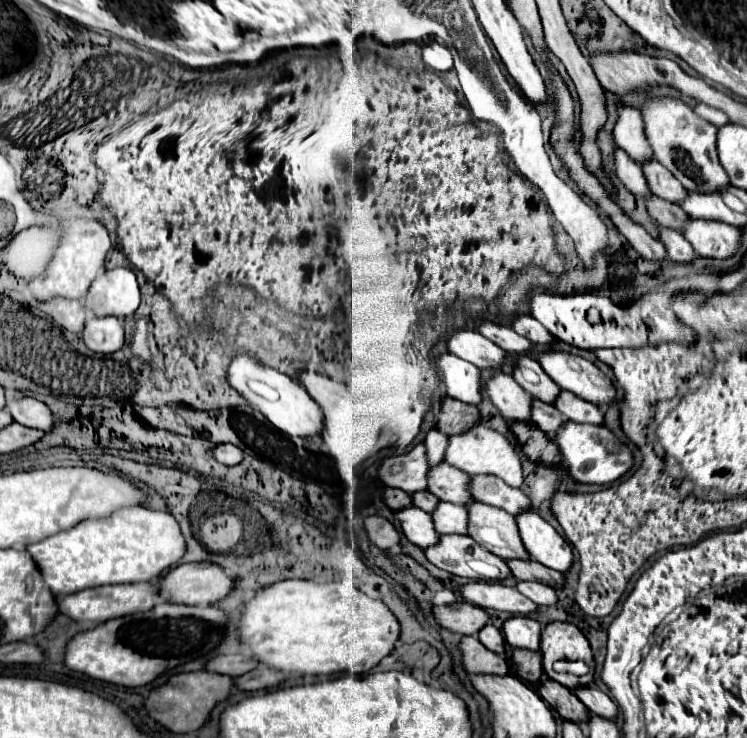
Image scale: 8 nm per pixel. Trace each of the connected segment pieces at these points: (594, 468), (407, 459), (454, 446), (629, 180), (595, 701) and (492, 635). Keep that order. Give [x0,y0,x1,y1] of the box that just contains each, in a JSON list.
[[552,421,634,485],[378,443,430,493],[446,425,524,487],[614,147,652,199],[574,687,618,721],[480,625,506,655]]

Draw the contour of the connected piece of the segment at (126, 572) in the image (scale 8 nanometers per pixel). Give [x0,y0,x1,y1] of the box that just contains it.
[28,507,186,595]

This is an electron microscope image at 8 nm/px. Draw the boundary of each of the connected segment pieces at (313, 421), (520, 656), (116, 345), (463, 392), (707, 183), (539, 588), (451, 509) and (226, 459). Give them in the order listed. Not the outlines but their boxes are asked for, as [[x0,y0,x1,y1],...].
[[228,355,326,437],[512,649,544,685],[84,317,124,353],[438,353,482,405],[642,97,730,193],[516,581,558,605],[432,503,468,535],[214,443,242,465]]

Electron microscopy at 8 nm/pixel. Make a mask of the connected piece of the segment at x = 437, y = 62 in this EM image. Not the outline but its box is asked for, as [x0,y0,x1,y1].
[422,41,454,71]

